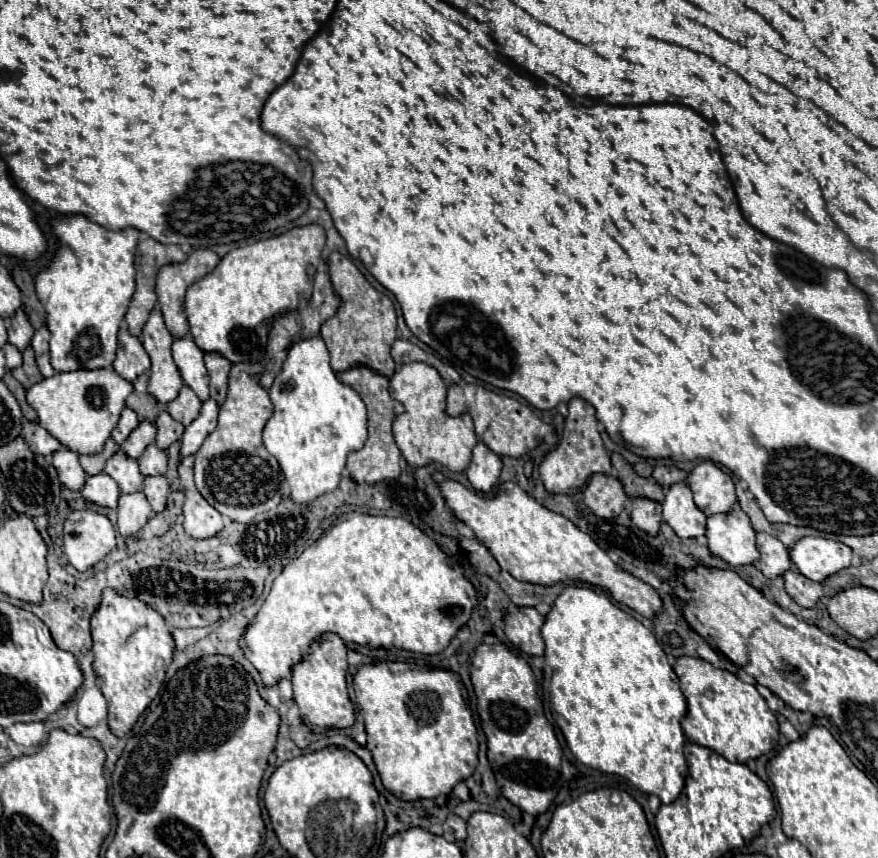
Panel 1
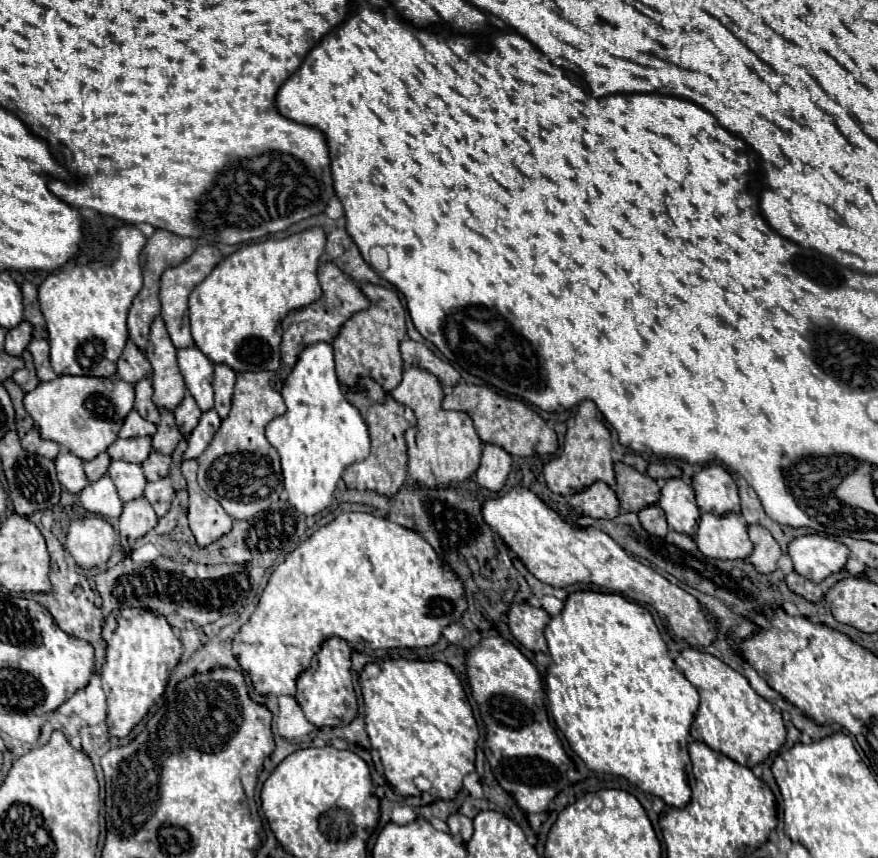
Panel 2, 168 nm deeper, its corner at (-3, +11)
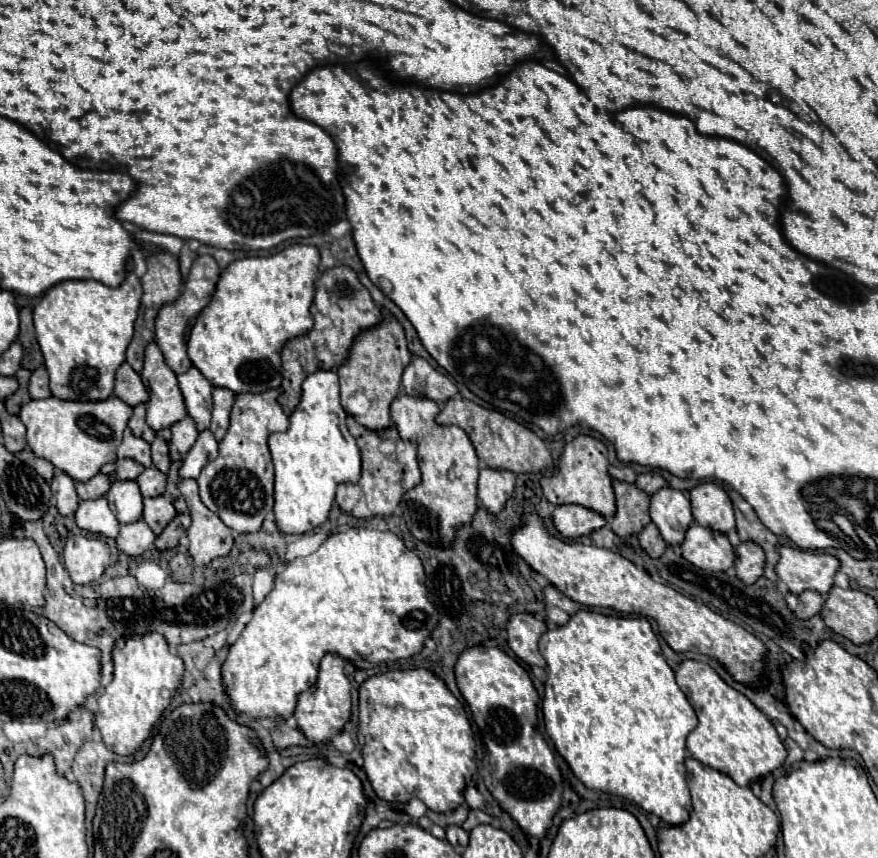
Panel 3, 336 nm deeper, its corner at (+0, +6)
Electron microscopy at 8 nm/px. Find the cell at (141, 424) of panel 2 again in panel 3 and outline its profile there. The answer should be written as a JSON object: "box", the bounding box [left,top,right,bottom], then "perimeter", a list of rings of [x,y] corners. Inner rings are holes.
{"box":[118,429,152,469],"perimeter":[[[130,429],[124,431],[122,445],[118,447],[118,459],[134,459],[144,469],[152,467],[152,461],[150,461],[150,445],[144,439],[140,439],[140,437],[134,437]]]}

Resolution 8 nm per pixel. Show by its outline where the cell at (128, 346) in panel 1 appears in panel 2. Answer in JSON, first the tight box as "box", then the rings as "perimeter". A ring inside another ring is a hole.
{"box":[117,340,151,384],"perimeter":[[[127,340],[125,350],[117,362],[117,376],[129,384],[135,384],[141,378],[151,376],[149,360],[139,348],[135,348],[135,344],[131,344],[131,340]]]}

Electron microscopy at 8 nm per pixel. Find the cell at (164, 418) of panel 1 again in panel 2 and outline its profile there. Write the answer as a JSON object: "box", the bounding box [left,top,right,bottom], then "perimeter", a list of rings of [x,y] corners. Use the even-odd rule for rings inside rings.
{"box":[153,408,183,454],"perimeter":[[[161,408],[161,422],[157,424],[157,432],[153,436],[153,448],[163,454],[171,454],[177,442],[183,438],[179,426],[175,424],[175,416],[171,410]]]}

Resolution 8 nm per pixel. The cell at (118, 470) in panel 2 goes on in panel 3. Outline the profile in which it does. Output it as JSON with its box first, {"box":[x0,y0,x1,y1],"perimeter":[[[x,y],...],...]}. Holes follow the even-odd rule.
{"box":[106,481,142,525],"perimeter":[[[112,481],[112,487],[106,495],[110,509],[114,511],[120,525],[128,525],[132,521],[142,519],[142,495],[136,481]]]}

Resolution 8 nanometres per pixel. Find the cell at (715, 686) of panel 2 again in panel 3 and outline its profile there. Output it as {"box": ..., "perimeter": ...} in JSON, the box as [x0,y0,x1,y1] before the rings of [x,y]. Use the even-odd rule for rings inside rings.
{"box":[676,659,786,787],"perimeter":[[[692,659],[682,661],[676,671],[676,683],[686,693],[700,721],[686,741],[690,757],[728,775],[740,787],[748,787],[752,781],[758,781],[782,767],[786,761],[786,749],[770,719],[742,693],[726,685],[710,665]]]}

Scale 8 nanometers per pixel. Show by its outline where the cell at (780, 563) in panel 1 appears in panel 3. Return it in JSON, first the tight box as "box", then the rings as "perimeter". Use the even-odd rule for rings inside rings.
{"box":[734,543,764,585],"perimeter":[[[740,543],[736,547],[736,561],[734,561],[734,569],[736,575],[740,577],[742,583],[752,585],[760,575],[762,575],[762,567],[764,567],[764,551],[756,545],[756,543]]]}

